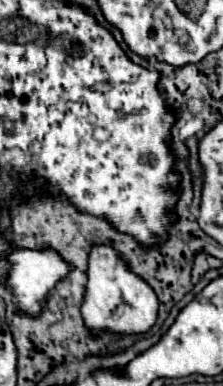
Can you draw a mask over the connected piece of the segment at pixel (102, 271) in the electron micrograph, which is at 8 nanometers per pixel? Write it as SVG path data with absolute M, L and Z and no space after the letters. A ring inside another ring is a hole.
M94 246L88 264L88 286L82 304L84 324L90 332L110 332L118 336L144 334L158 318L158 298L142 278L128 270L126 262L110 246Z

